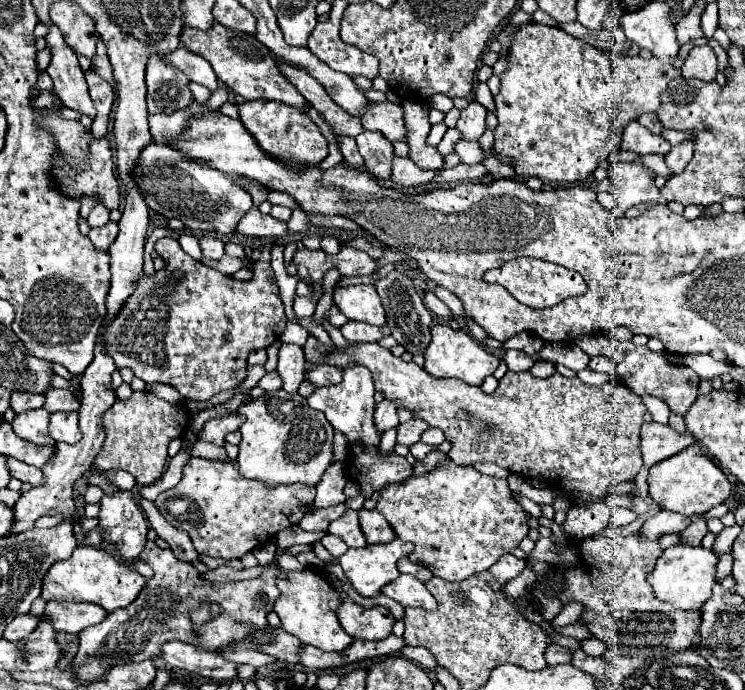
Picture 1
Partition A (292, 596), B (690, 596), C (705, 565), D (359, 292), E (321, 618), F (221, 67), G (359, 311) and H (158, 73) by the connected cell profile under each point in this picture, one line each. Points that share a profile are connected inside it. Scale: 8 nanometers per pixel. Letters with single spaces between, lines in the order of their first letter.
A E
B C
D G
F
H

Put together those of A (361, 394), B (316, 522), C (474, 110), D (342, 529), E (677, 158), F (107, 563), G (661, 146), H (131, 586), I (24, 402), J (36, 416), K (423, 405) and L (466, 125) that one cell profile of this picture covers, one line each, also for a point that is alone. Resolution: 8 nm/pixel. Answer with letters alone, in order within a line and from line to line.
A
B
C L
D
E
F H
G
I
J
K

